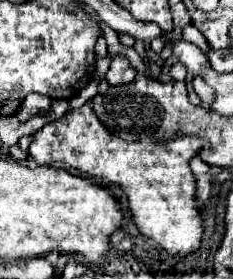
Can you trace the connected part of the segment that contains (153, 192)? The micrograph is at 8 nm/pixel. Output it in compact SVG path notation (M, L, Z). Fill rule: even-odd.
M85 104L35 132L29 152L37 164L69 164L65 168L99 178L105 186L121 186L127 194L131 220L137 230L161 244L171 256L183 258L197 252L203 238L203 216L195 202L197 180L189 162L205 144L207 140L201 136L179 136L165 144L125 142L107 132L91 106Z

